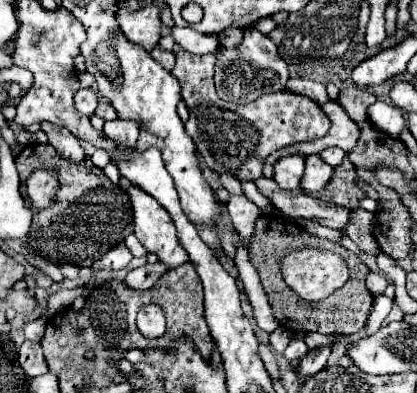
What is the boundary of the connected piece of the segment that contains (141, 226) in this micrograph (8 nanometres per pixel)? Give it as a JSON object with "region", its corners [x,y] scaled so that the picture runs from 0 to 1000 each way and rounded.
{"region":[[[314,471],[300,481],[319,532],[319,593],[338,623],[381,654],[405,684],[448,669],[448,644],[420,618],[420,573],[391,527],[343,481]]]}

